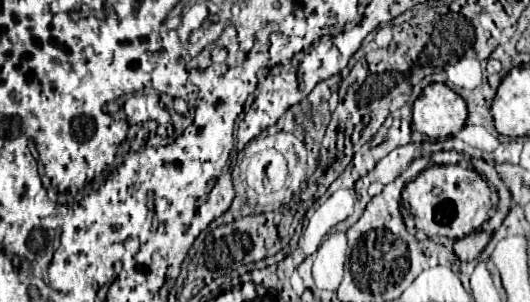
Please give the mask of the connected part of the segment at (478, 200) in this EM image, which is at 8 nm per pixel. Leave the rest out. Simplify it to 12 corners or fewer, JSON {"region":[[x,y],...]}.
{"region":[[430,165],[402,193],[406,227],[430,239],[490,219],[474,169]]}

